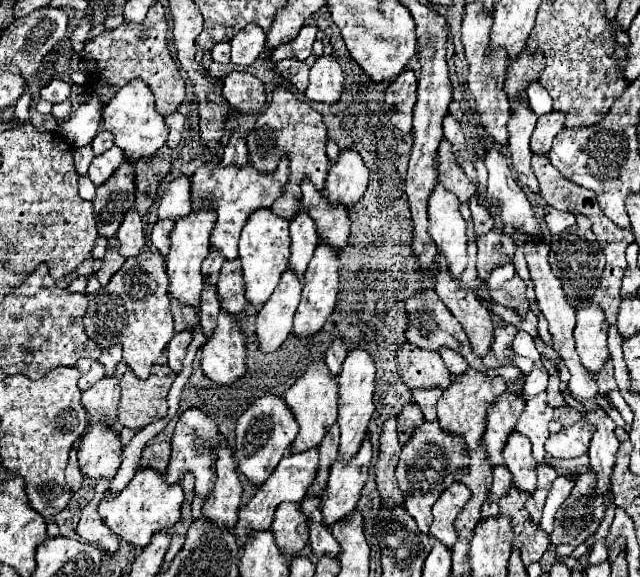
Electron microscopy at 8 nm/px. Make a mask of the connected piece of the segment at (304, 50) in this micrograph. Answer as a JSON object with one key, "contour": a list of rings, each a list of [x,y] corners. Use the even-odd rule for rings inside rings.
{"contour":[[[304,25],[300,29],[300,35],[292,39],[290,43],[280,45],[276,51],[272,51],[272,63],[278,63],[286,57],[298,57],[298,59],[308,59],[312,55],[312,43],[316,39],[318,29],[314,25]]]}

